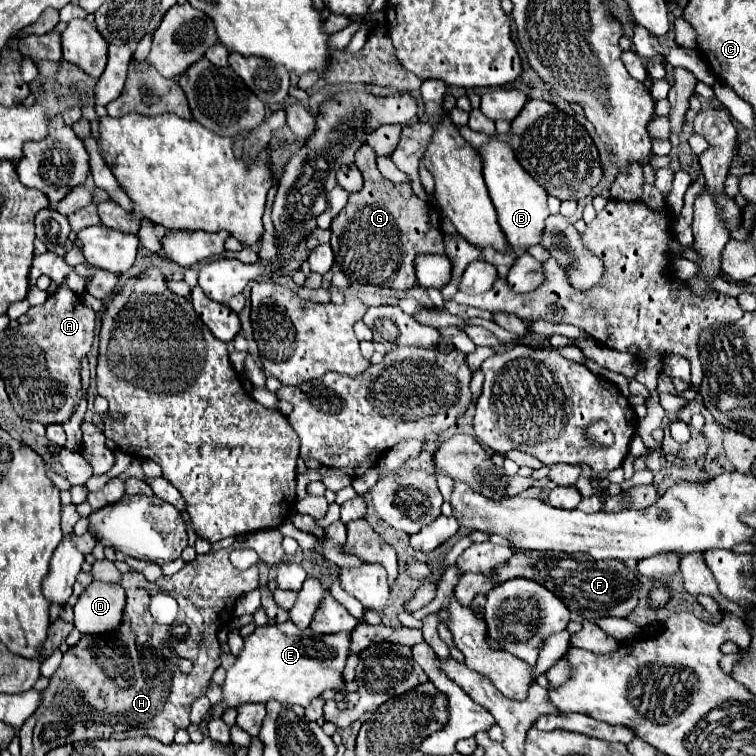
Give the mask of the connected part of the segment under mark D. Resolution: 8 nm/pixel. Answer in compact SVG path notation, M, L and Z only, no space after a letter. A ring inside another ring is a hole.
M92 581L74 605L74 627L80 633L106 633L120 625L126 605L122 585Z

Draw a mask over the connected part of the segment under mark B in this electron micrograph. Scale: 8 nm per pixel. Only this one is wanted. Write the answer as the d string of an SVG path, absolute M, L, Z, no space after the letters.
M497 138L491 139L481 151L484 159L484 179L490 191L490 199L498 211L498 223L506 237L506 243L514 249L528 249L540 243L540 235L544 231L544 221L550 215L546 207L546 191L526 175L526 171L516 161L510 145Z

